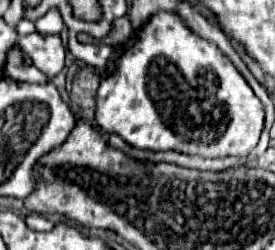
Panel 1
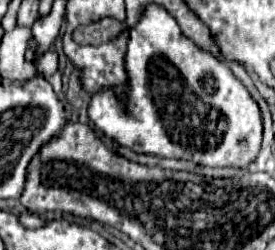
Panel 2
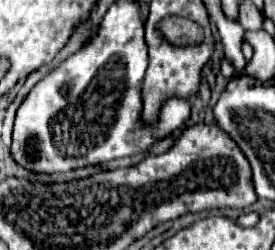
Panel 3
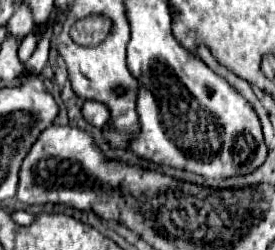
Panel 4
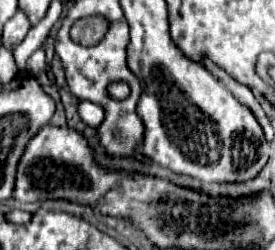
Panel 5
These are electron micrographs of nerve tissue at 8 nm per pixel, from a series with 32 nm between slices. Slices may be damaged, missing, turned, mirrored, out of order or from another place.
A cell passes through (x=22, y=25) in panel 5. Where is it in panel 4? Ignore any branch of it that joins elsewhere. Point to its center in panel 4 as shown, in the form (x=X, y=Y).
(x=22, y=23)

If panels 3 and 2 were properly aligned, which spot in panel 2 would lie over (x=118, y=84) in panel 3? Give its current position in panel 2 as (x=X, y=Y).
(x=156, y=84)

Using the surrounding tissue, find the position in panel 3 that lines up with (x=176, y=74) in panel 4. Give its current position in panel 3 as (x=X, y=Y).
(x=98, y=74)

